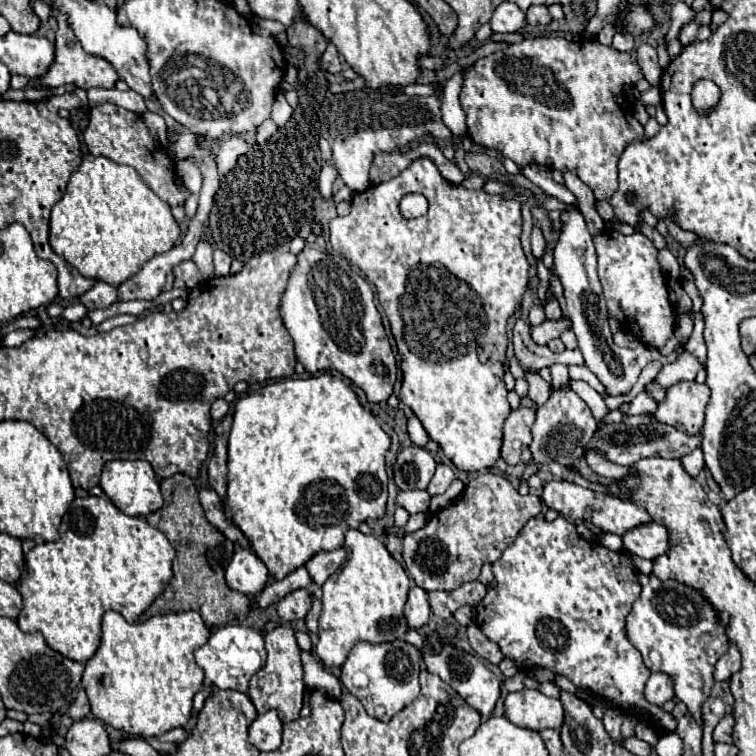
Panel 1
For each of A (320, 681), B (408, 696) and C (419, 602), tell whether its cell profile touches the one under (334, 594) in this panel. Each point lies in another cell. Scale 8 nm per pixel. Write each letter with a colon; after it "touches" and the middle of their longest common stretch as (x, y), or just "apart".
A: touches (320, 660)
B: touches (370, 643)
C: touches (403, 608)

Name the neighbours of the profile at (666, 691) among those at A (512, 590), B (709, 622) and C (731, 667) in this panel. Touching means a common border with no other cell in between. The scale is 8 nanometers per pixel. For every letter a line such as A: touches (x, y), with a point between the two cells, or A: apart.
A: touches (646, 698)
B: touches (671, 680)
C: apart

